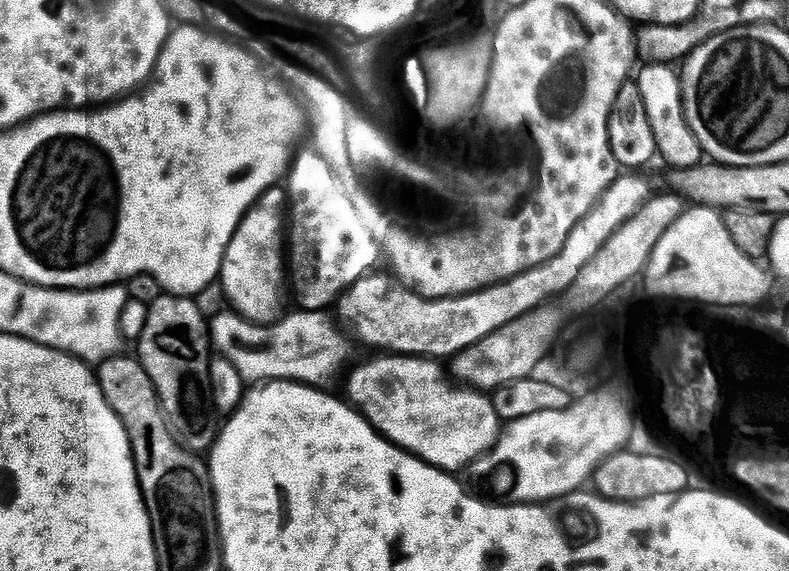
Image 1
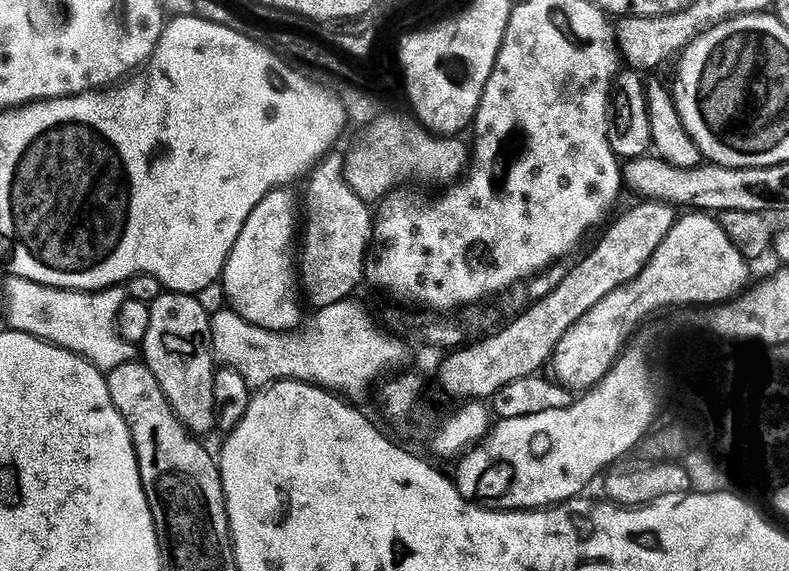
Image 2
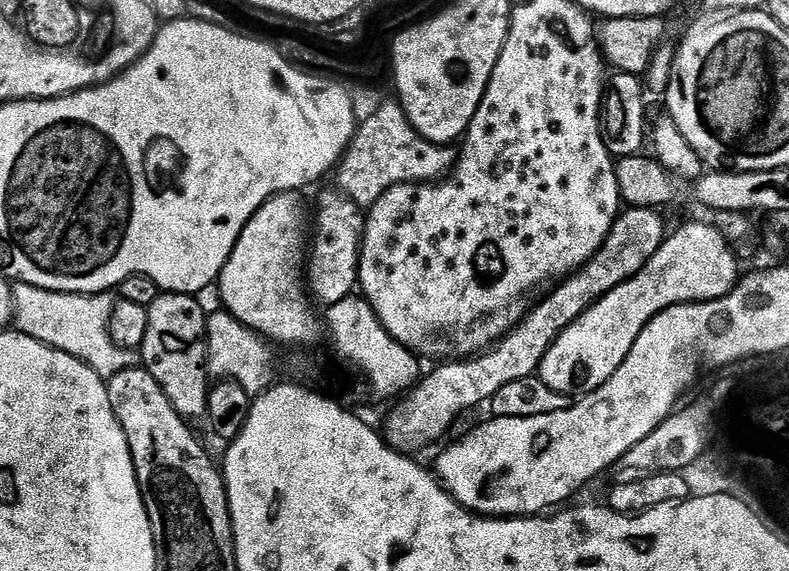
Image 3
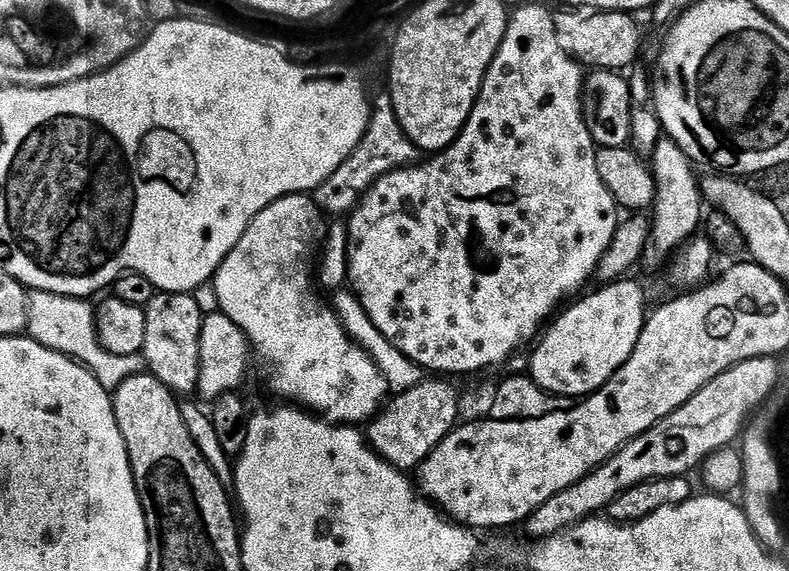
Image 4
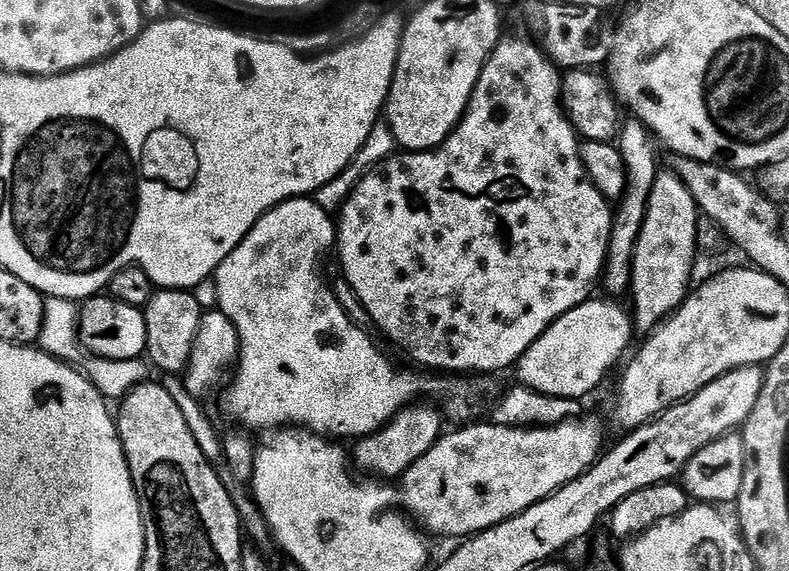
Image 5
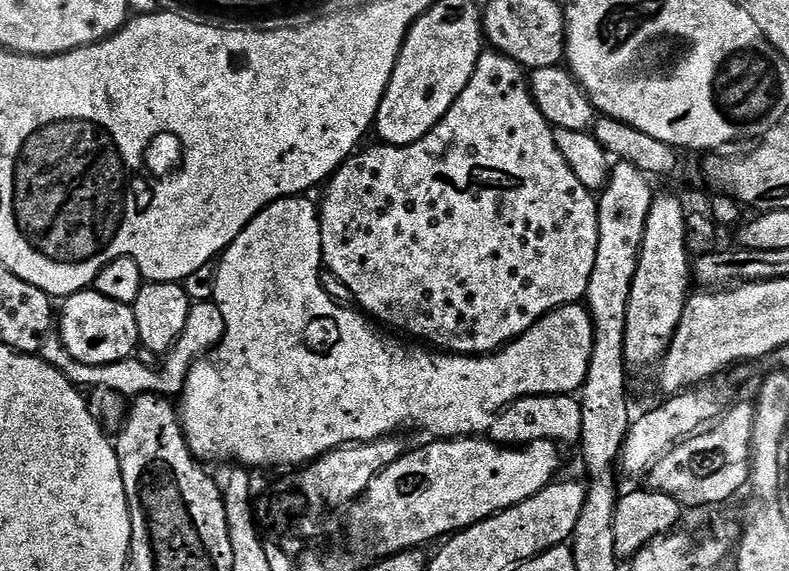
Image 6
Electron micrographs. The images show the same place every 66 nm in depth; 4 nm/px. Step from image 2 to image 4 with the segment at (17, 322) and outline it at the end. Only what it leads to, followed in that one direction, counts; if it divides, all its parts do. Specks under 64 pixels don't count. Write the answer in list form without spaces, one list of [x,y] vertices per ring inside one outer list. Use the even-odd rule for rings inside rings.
[[[33,291],[28,305],[27,335],[36,340],[42,346],[50,350],[60,352],[75,360],[83,368],[87,368],[103,388],[114,390],[126,382],[126,378],[134,378],[146,370],[143,355],[140,352],[134,354],[110,354],[106,346],[100,340],[98,331],[98,316],[91,308],[89,301],[74,296],[59,296],[53,292]]]

